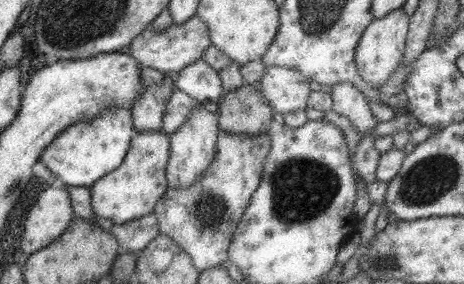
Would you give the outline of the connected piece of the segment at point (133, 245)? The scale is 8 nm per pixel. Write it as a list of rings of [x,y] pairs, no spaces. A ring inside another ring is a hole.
[[[152,214],[122,224],[114,224],[110,233],[116,237],[122,250],[141,252],[160,234],[158,220]]]

